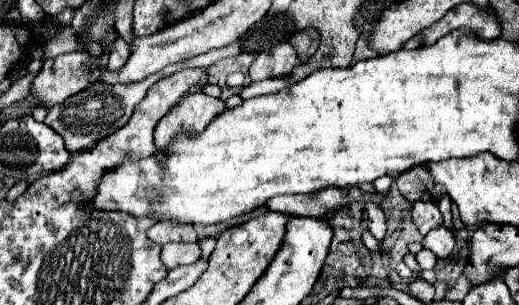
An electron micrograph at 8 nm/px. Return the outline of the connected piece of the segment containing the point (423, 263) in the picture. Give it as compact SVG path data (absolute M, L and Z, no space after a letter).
M420 250L418 254L416 254L416 262L420 264L420 268L422 270L432 270L434 268L434 264L436 264L436 256L434 256L434 252L430 252L430 250Z

